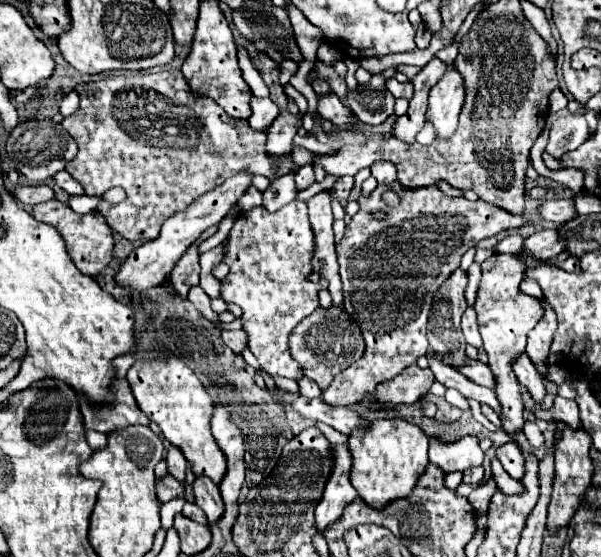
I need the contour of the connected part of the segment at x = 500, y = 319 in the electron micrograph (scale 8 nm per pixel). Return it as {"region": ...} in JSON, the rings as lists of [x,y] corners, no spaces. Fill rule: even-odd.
{"region":[[[493,253],[481,267],[483,267],[483,277],[481,277],[479,293],[475,301],[479,333],[483,337],[483,349],[487,351],[487,357],[489,357],[489,367],[497,379],[495,393],[503,407],[503,413],[501,413],[503,429],[507,433],[513,433],[513,431],[521,431],[525,421],[523,421],[521,385],[511,369],[511,363],[515,361],[515,357],[519,357],[525,351],[527,333],[541,319],[541,301],[525,295],[519,289],[519,283],[523,281],[527,267],[521,265],[517,257],[505,255],[505,253]]]}

